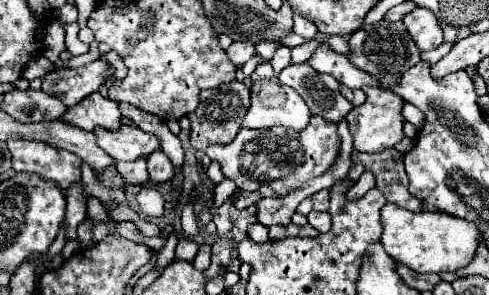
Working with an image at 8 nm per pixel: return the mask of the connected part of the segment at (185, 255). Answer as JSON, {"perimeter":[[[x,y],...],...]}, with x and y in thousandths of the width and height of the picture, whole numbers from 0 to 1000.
{"perimeter":[[[368,807],[364,814],[364,834],[360,834],[360,875],[364,881],[393,888],[397,868],[401,868],[401,854],[405,854],[405,827],[401,820],[393,820],[384,807]]]}

